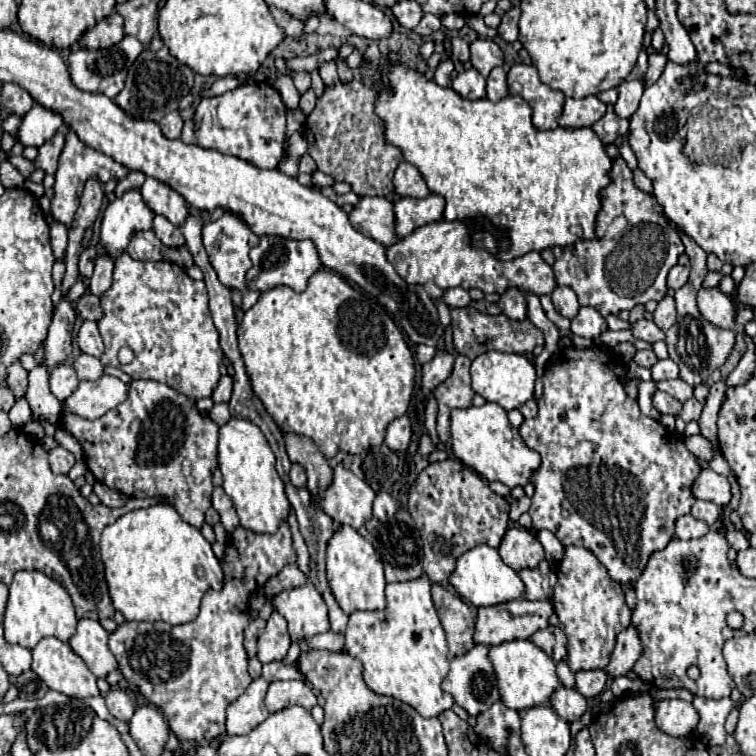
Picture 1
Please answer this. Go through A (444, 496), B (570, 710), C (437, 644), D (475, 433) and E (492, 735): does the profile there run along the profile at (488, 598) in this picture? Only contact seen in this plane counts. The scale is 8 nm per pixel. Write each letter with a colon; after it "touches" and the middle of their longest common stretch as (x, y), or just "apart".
A: touches (467, 550)
B: apart
C: apart
D: apart
E: apart

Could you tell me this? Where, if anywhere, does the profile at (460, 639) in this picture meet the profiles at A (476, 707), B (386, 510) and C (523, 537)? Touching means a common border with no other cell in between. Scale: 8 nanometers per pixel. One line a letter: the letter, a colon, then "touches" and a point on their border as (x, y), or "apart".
A: touches (463, 654)
B: apart
C: apart

